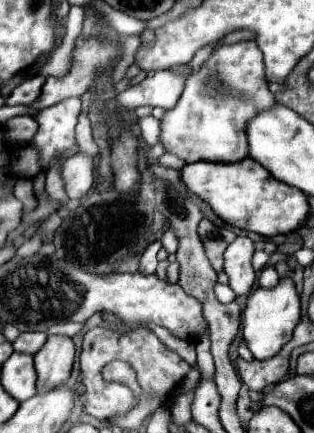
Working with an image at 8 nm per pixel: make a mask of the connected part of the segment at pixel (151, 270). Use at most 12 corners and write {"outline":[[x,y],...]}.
{"outline":[[159,240],[147,246],[139,272],[155,274]]}

